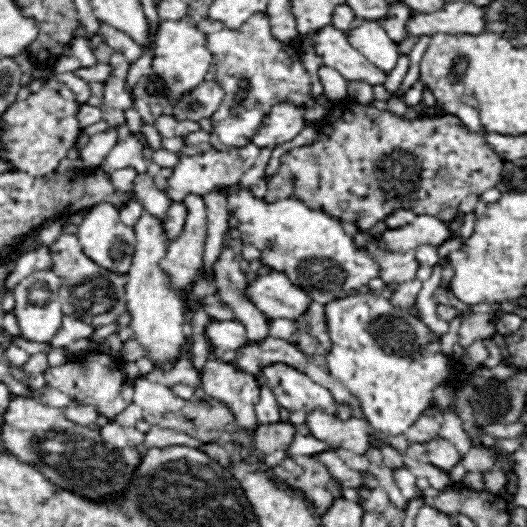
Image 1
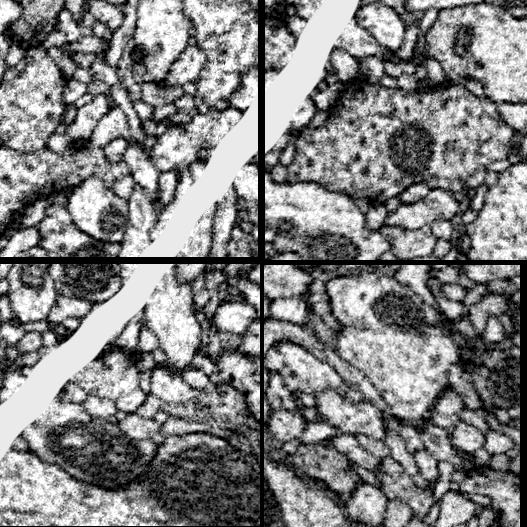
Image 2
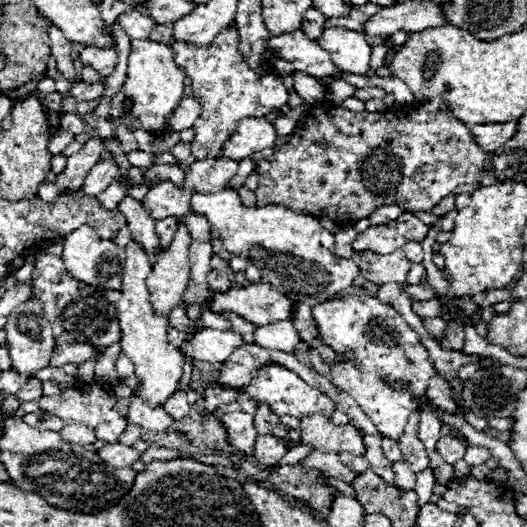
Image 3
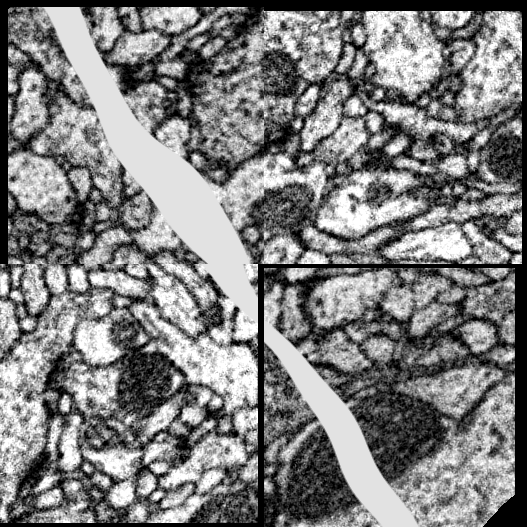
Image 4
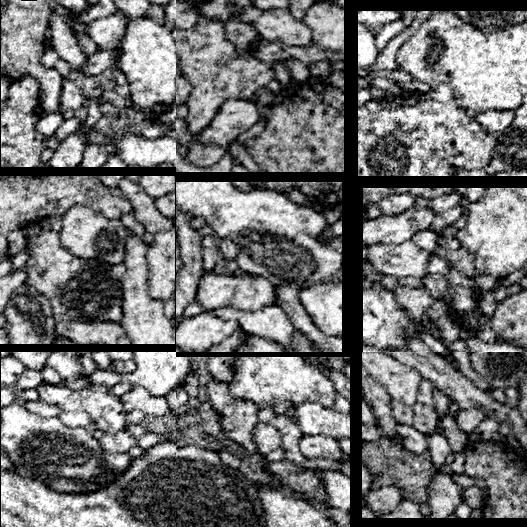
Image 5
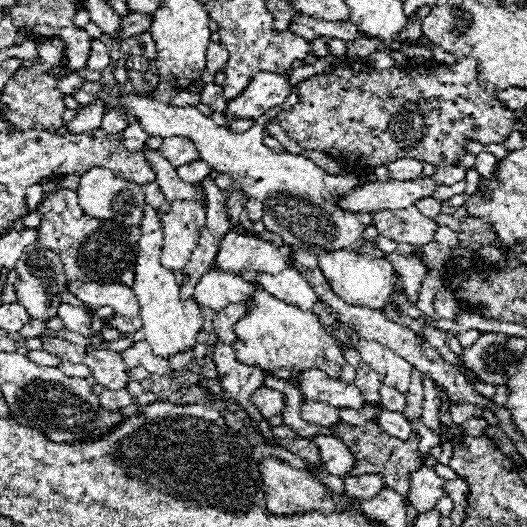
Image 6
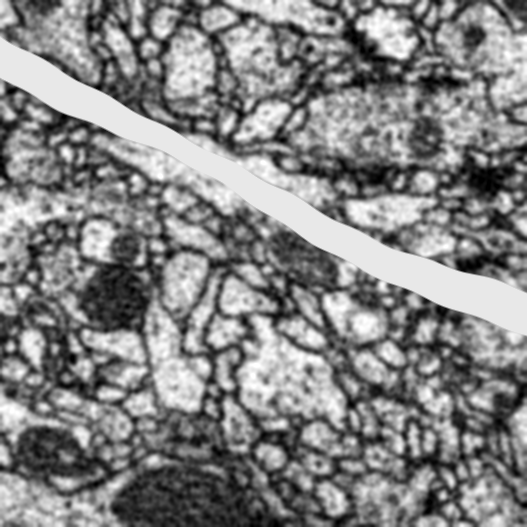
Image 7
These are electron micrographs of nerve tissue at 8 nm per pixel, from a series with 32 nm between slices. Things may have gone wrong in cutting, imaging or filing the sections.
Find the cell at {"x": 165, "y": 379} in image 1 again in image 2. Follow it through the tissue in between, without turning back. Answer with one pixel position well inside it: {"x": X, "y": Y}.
{"x": 204, "y": 363}

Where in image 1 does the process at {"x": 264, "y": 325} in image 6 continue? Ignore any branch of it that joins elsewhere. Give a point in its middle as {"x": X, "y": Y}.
{"x": 294, "y": 391}

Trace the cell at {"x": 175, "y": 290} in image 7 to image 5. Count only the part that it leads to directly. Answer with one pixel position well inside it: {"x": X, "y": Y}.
{"x": 167, "y": 256}

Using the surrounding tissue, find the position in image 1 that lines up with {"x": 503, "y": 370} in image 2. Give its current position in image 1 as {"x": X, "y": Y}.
{"x": 484, "y": 389}

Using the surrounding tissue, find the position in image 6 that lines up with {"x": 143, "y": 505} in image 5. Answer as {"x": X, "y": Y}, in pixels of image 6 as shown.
{"x": 139, "y": 462}

